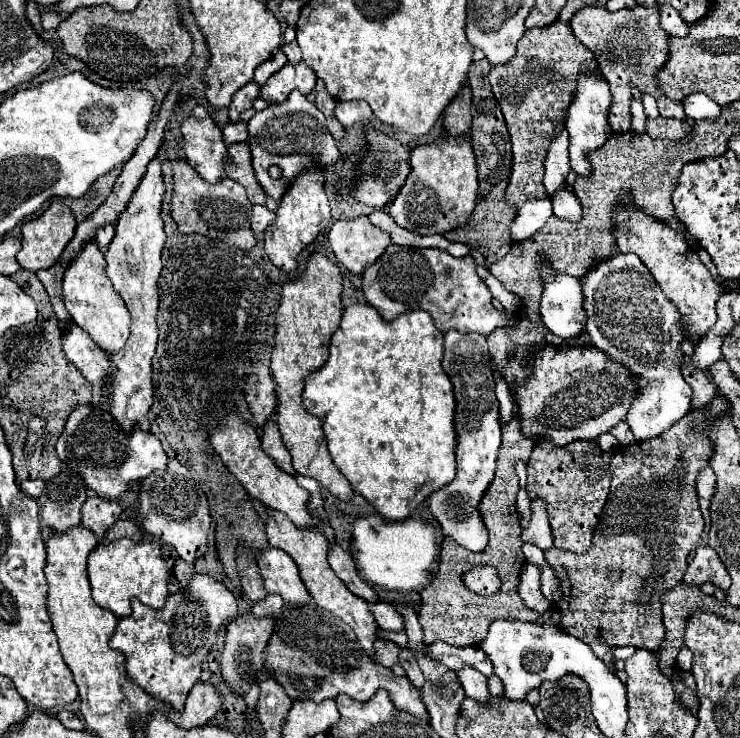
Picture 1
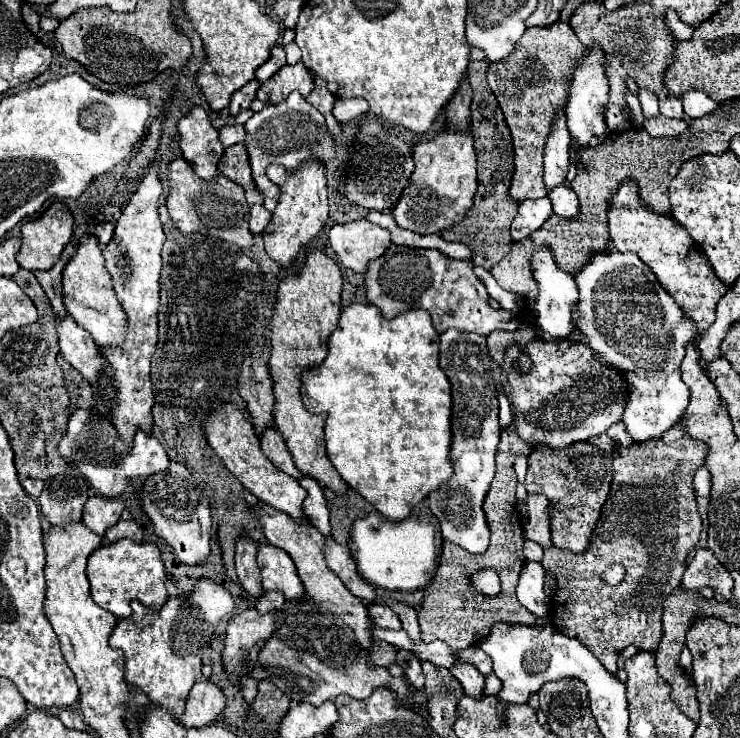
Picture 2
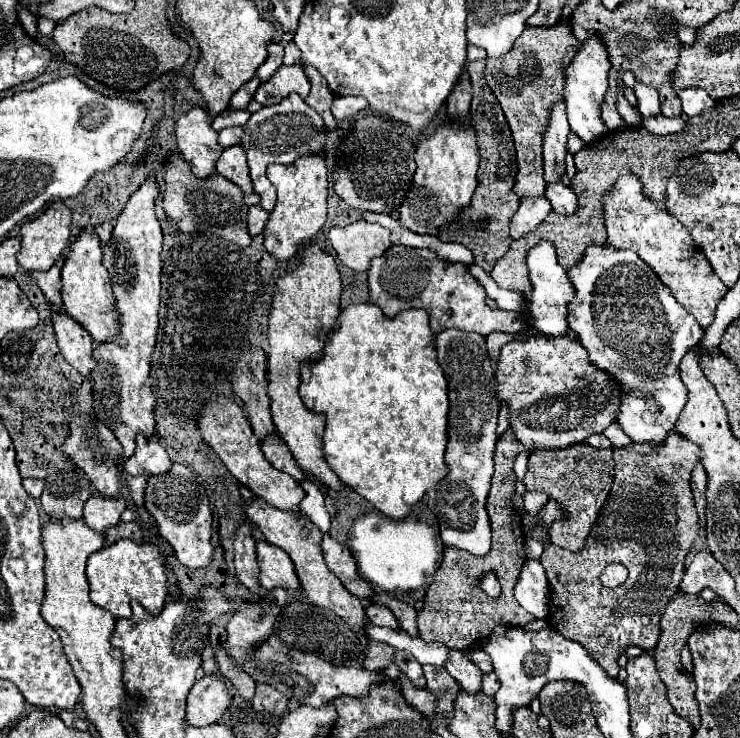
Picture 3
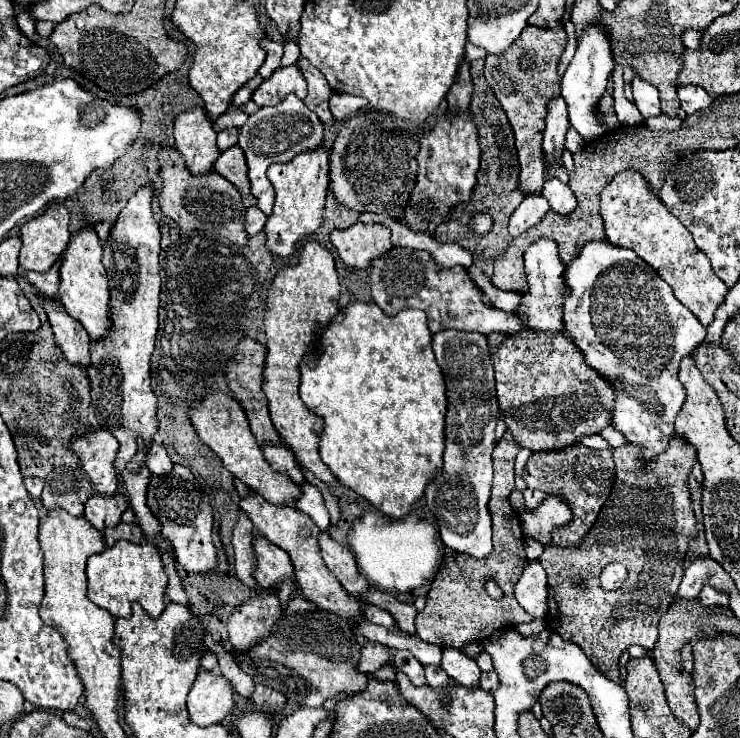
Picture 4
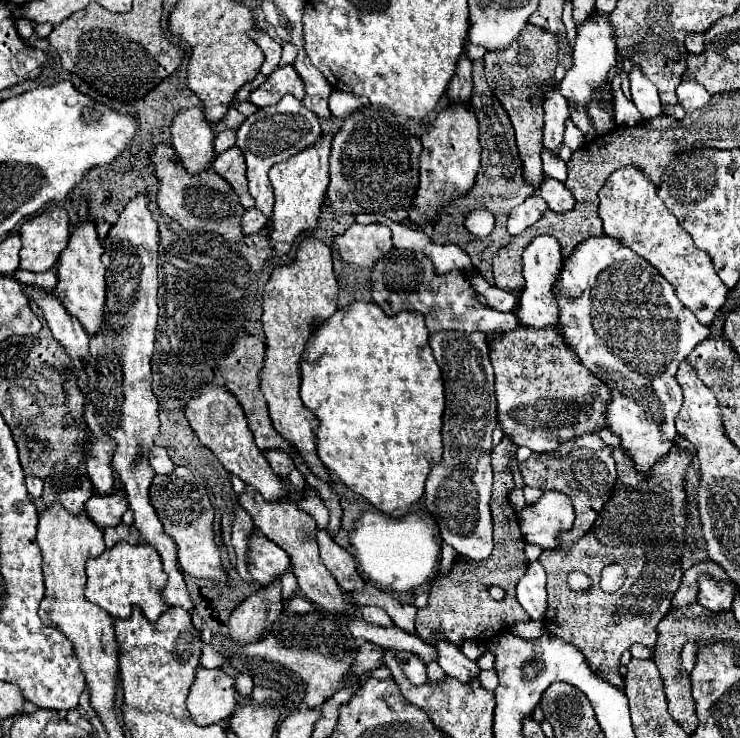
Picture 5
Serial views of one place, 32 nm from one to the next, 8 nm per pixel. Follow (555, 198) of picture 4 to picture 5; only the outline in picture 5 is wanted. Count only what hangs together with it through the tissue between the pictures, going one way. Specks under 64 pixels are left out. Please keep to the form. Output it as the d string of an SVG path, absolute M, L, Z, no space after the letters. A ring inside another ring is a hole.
M544 178L542 186L538 188L538 194L544 198L548 208L554 212L566 212L574 204L568 188L564 188L564 184L554 178Z

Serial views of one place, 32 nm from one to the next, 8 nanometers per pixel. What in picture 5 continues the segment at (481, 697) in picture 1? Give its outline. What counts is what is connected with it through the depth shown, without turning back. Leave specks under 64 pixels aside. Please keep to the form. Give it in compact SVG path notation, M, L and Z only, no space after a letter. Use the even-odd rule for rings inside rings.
M436 634L434 636L434 648L438 652L438 664L440 668L448 674L448 676L456 676L460 680L470 680L472 676L478 676L480 668L476 662L468 660L460 650L458 646L450 644L442 634Z

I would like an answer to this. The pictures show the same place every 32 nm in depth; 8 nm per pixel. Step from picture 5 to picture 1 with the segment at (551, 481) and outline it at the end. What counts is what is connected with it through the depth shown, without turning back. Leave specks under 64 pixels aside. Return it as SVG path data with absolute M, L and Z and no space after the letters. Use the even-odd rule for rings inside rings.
M578 440L578 442L572 442L564 448L556 448L554 444L536 444L536 448L532 450L532 454L528 458L526 490L528 490L530 498L544 498L548 502L546 510L550 516L550 526L552 526L552 536L554 536L556 548L584 554L592 546L592 536L594 536L594 530L598 526L602 508L604 508L608 492L610 492L608 466L610 466L610 454L602 452L592 440L590 442Z

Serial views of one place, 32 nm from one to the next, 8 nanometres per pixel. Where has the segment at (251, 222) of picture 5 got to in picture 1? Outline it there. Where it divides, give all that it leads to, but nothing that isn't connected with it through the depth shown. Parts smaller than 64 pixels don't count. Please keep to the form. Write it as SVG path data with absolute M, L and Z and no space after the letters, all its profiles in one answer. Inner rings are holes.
M252 206L252 232L256 236L260 236L264 232L264 228L274 220L274 212L270 212L264 206Z

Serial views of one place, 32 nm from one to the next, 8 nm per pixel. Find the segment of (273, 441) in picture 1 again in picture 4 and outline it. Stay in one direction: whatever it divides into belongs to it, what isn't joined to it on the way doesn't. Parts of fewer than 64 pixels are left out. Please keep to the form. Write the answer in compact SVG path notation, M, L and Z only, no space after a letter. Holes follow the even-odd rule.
M264 446L262 450L264 450L264 456L266 456L268 464L276 472L290 476L290 480L294 484L298 484L298 486L304 484L304 476L300 472L298 464L296 464L296 458L294 458L294 454L286 446Z

